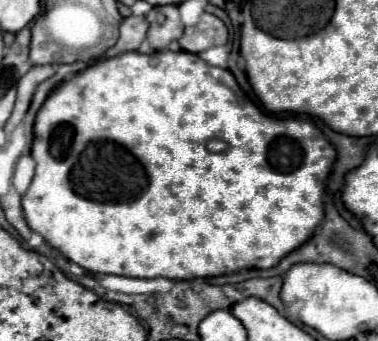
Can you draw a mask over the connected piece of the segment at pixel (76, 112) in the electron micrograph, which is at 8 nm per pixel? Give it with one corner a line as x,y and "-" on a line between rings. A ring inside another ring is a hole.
128,51
116,57
100,59
64,81
48,95
40,107
34,123
32,159
36,161
36,173
28,193
22,197
22,211
26,223
40,233
54,249
58,249
72,263
92,273
112,273
126,277
166,277
166,279
196,279
234,273
240,269
270,269
280,263
290,251
304,245
312,231
324,219
322,191
326,177
336,159
334,147
326,141
322,131
310,121
297,117
280,118
260,111
238,87
234,75
228,69
212,67
198,55
188,51
156,51
142,55
-
212,141
224,141
224,151
212,151

